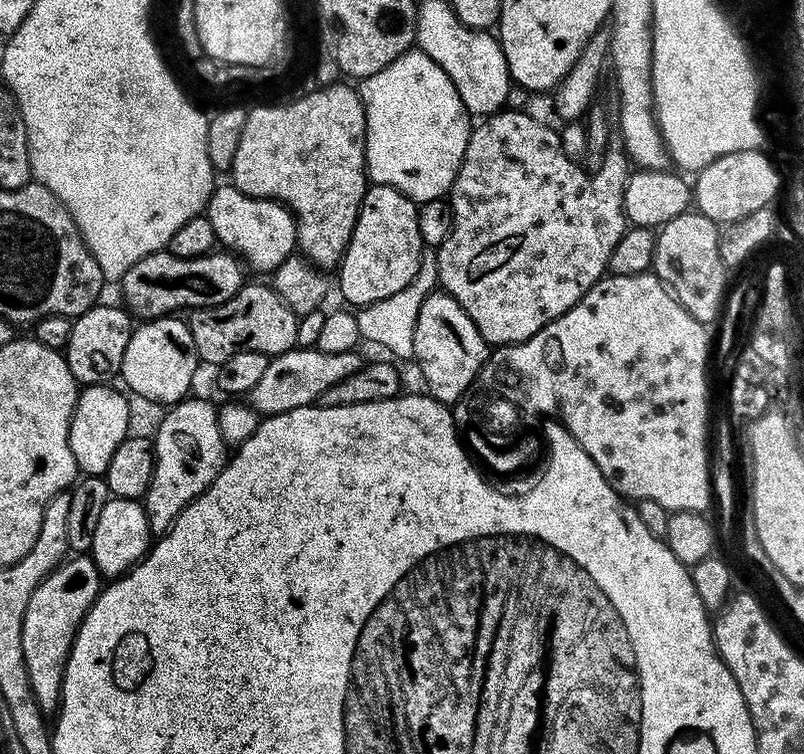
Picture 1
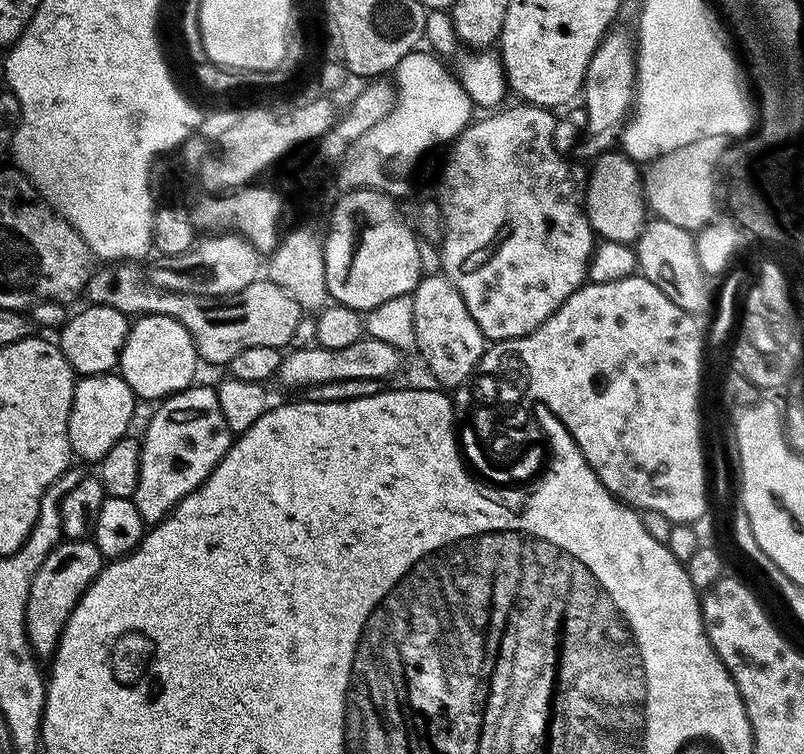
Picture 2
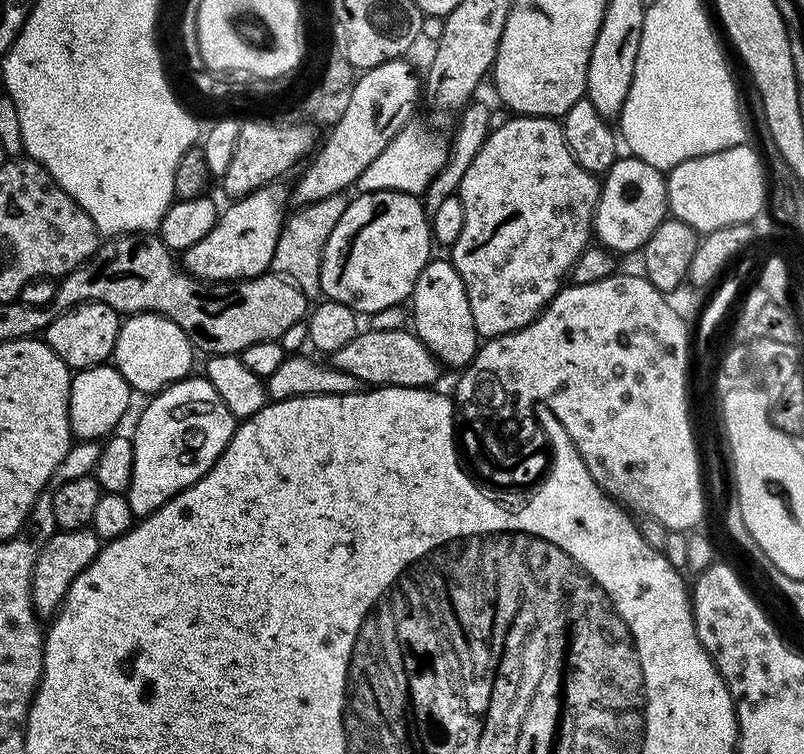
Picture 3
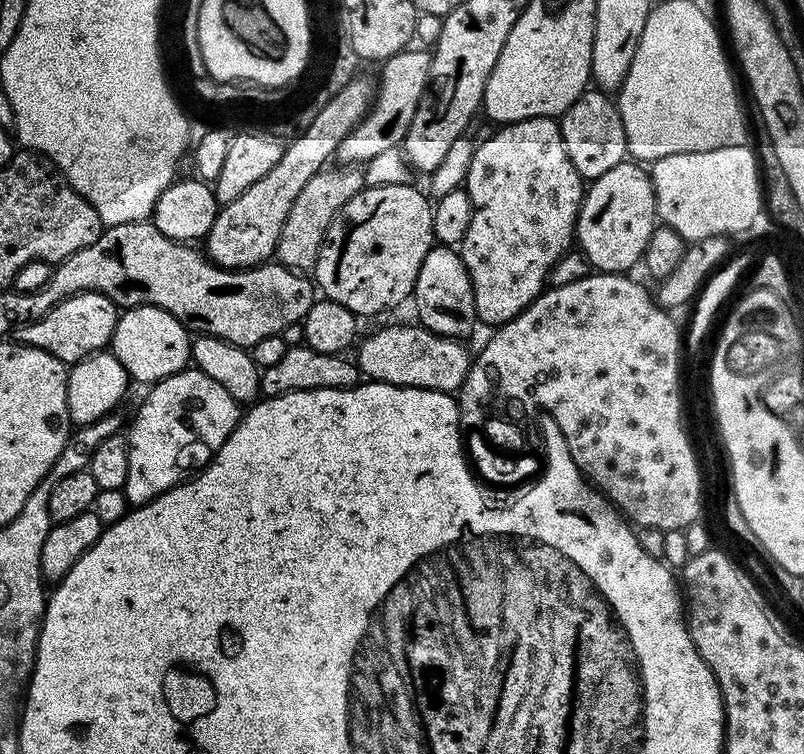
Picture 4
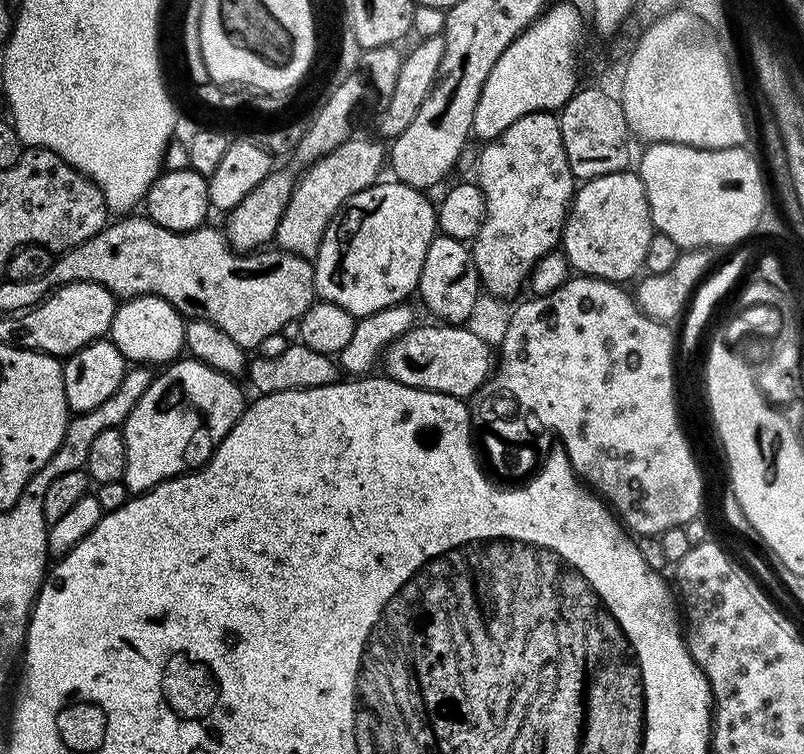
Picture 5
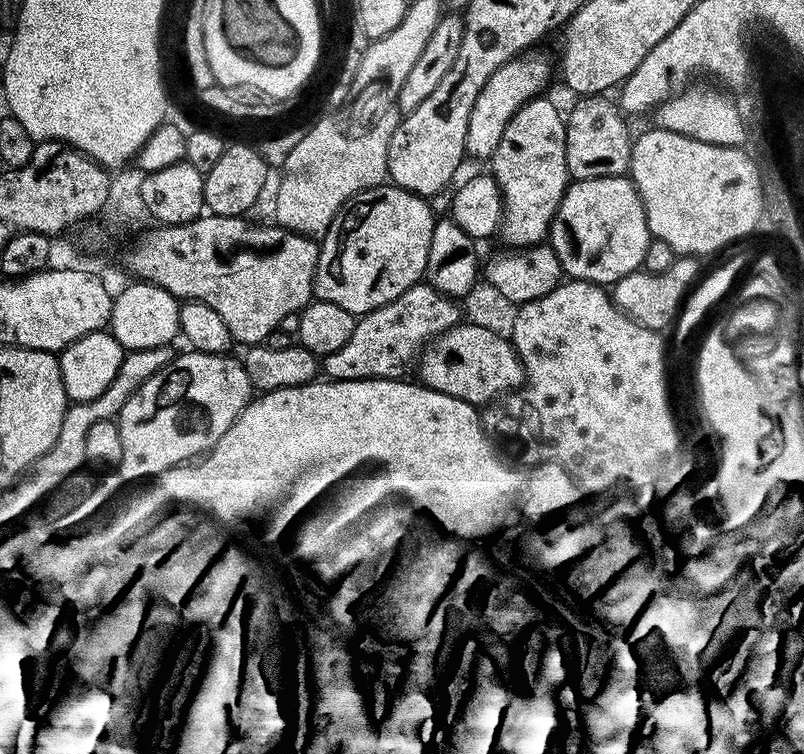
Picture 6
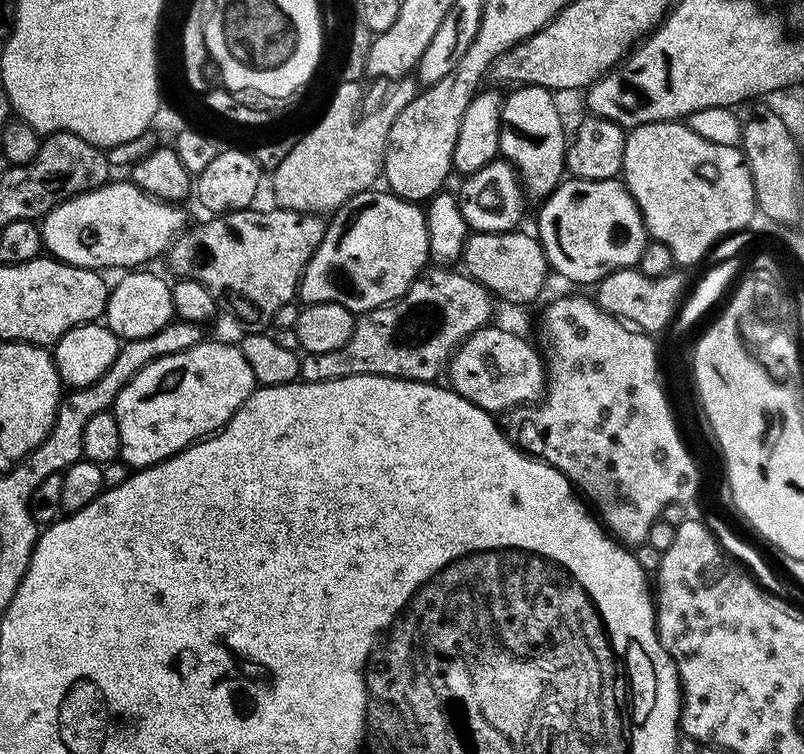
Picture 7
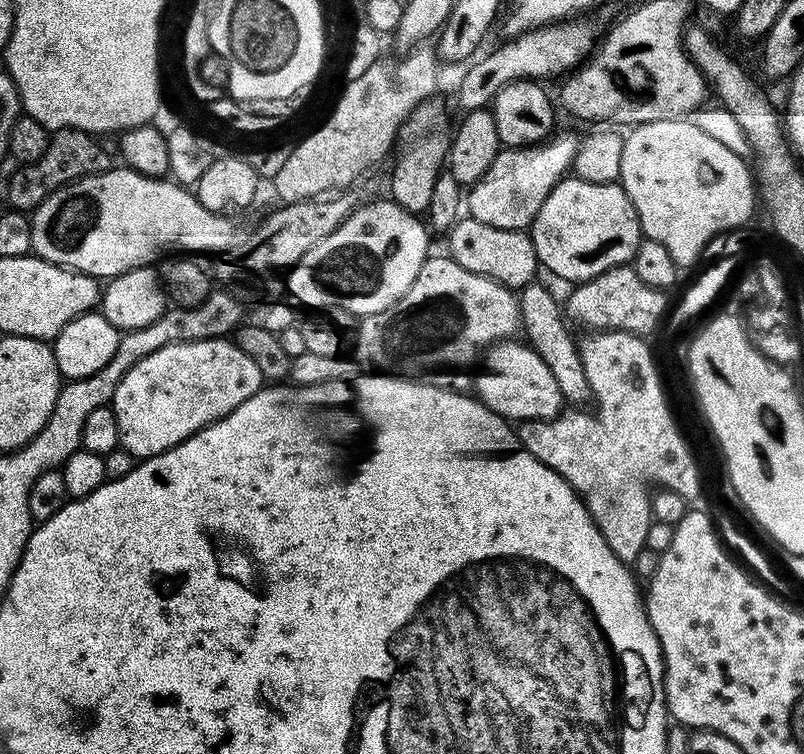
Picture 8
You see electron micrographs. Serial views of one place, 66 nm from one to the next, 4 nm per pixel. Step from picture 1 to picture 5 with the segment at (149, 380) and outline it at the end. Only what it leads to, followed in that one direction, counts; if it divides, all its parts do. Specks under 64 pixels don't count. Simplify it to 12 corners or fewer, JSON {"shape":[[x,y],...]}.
{"shape":[[157,296],[117,307],[110,339],[133,365],[185,351],[185,317]]}

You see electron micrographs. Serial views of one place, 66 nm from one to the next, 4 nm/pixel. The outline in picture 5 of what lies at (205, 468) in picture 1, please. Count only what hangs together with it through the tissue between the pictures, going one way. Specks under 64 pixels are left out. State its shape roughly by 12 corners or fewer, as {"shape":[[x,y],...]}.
{"shape":[[200,360],[167,365],[128,421],[122,483],[203,468],[246,407]]}

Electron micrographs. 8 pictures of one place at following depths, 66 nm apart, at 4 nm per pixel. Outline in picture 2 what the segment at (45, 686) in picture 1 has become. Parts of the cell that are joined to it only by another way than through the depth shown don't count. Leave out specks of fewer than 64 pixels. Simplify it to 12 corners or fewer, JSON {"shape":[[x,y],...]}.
{"shape":[[65,539],[30,582],[24,625],[33,652],[55,653],[105,557]]}

